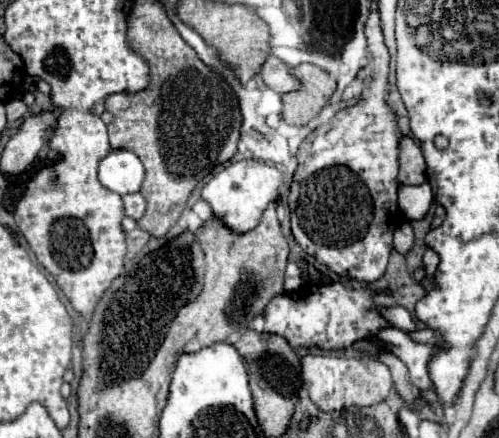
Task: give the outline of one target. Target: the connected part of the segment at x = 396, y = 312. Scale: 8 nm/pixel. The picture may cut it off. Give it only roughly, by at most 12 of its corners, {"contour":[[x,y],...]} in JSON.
{"contour":[[401,305],[383,309],[387,321],[403,331],[417,331],[413,315]]}

